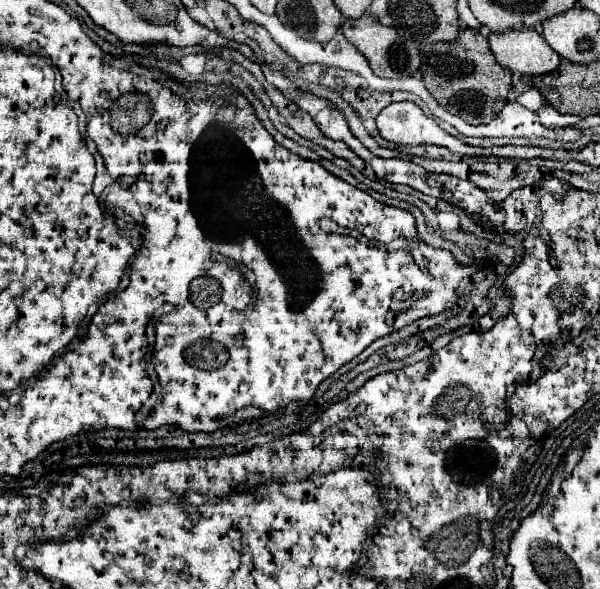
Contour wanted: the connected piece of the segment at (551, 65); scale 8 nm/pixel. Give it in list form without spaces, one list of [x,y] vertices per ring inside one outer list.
[[[509,29],[505,33],[491,31],[489,45],[499,65],[527,77],[551,73],[561,61],[537,29]]]

